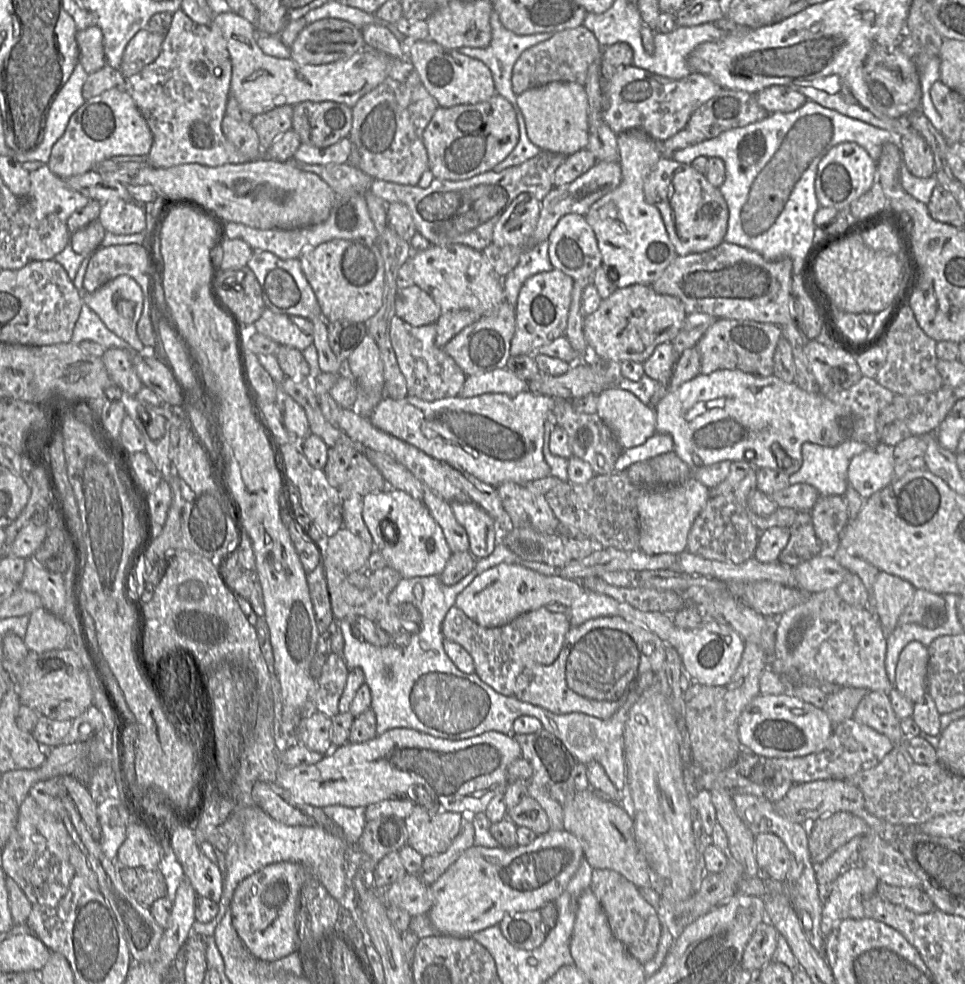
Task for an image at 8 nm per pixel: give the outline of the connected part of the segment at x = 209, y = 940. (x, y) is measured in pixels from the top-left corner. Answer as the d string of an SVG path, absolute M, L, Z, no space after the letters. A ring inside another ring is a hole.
M257 805L238 806L228 819L219 826L219 830L230 840L230 846L224 853L226 875L223 881L222 896L218 903L219 911L208 923L195 921L192 933L202 937L205 942L207 966L214 965L214 950L218 950L213 934L215 928L230 907L236 887L241 881L267 865L279 862L296 862L304 865L337 901L342 902L348 887L351 887L349 869L346 868L346 843L336 834L322 827L288 826L270 817Z

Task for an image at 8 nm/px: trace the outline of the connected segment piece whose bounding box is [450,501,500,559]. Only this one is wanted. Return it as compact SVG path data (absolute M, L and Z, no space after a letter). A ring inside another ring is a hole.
M451 502L456 520L461 524L469 538L469 552L475 559L488 557L499 542L500 530L495 520L478 504Z

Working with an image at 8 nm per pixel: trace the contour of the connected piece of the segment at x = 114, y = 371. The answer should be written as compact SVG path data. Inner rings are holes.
M106 349L102 360L113 382L123 391L136 396L144 386L132 364L132 353L126 349Z

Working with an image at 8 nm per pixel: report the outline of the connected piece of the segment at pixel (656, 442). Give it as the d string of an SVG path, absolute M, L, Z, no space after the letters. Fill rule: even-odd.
M655 433L643 444L623 449L615 463L613 473L622 472L636 462L647 461L666 452L673 451L673 446L673 438L670 434Z

